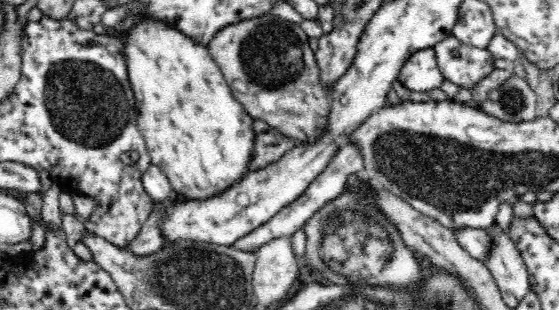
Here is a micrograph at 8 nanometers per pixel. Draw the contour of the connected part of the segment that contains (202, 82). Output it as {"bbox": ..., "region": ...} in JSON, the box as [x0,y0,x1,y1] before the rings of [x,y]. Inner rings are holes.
{"bbox":[120,21,257,202],"region":[[[144,21],[133,32],[129,34],[121,33],[120,35],[125,36],[127,40],[127,66],[130,69],[131,87],[133,87],[135,99],[138,102],[138,128],[143,133],[143,137],[145,137],[146,149],[151,157],[152,164],[158,166],[165,173],[173,187],[174,197],[187,201],[203,202],[207,198],[221,197],[222,194],[226,194],[227,190],[238,185],[239,182],[243,182],[247,178],[247,174],[252,171],[250,167],[251,158],[254,157],[255,136],[257,136],[255,128],[253,128],[255,119],[247,113],[243,103],[234,97],[234,91],[231,90],[230,83],[226,81],[219,65],[212,60],[208,48],[184,37],[176,30],[168,29],[167,26],[154,21]]]}

